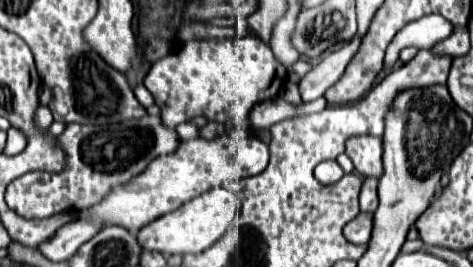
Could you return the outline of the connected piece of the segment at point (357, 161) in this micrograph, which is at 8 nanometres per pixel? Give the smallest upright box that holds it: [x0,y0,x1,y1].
[345,135,383,179]

